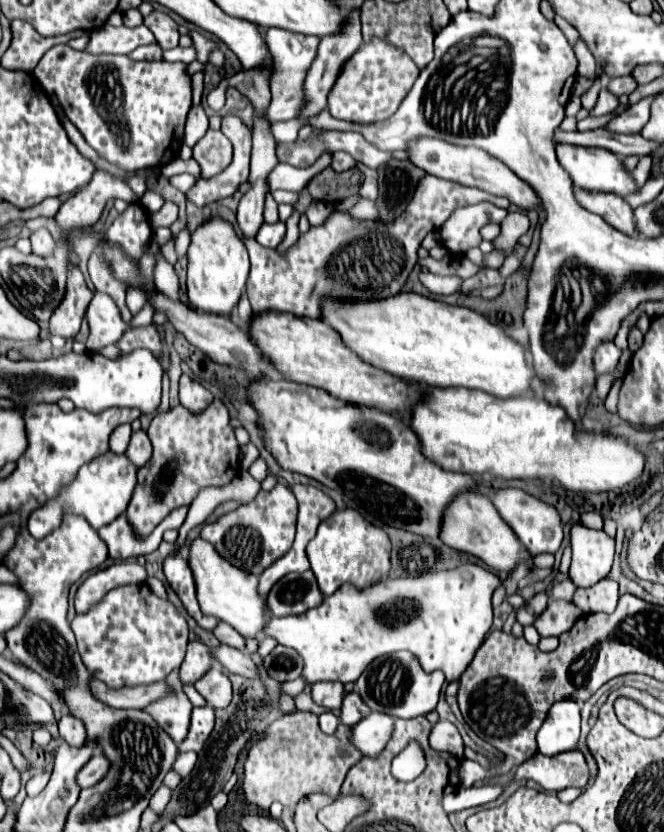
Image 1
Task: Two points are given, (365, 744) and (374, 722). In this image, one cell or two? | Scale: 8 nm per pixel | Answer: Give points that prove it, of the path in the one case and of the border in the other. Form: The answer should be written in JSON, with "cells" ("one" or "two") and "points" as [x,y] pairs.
{"cells":"one","points":[[368,733]]}

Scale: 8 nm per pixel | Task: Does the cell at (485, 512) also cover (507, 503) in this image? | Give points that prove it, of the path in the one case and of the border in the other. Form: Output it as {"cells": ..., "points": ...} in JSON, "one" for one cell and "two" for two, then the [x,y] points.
{"cells":"two","points":[[490,496],[496,510],[500,512],[505,521],[508,521],[518,540],[528,549],[528,552],[533,554],[533,557]]}

